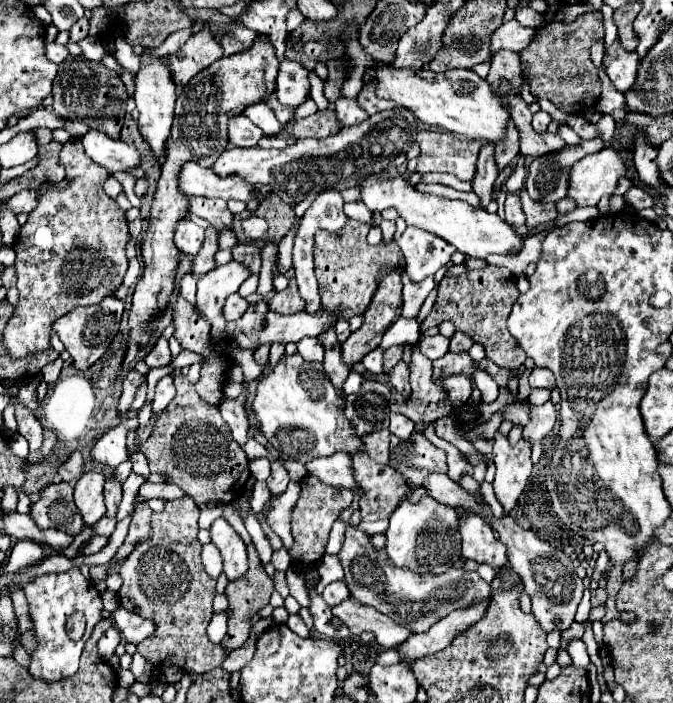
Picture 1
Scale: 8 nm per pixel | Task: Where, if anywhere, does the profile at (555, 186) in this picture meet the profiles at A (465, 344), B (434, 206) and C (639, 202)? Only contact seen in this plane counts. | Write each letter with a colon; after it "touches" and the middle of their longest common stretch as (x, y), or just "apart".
A: apart
B: apart
C: apart

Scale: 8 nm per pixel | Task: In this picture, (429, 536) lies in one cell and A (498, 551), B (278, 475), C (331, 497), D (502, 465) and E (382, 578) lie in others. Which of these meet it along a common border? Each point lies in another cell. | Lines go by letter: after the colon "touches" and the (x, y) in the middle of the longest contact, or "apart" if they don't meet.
A: touches (460, 534)
B: apart
C: apart
D: apart
E: touches (410, 568)

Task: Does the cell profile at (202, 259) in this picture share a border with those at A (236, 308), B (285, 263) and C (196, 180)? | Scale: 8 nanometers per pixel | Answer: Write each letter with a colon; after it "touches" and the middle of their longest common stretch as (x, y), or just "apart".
A: apart
B: apart
C: apart

